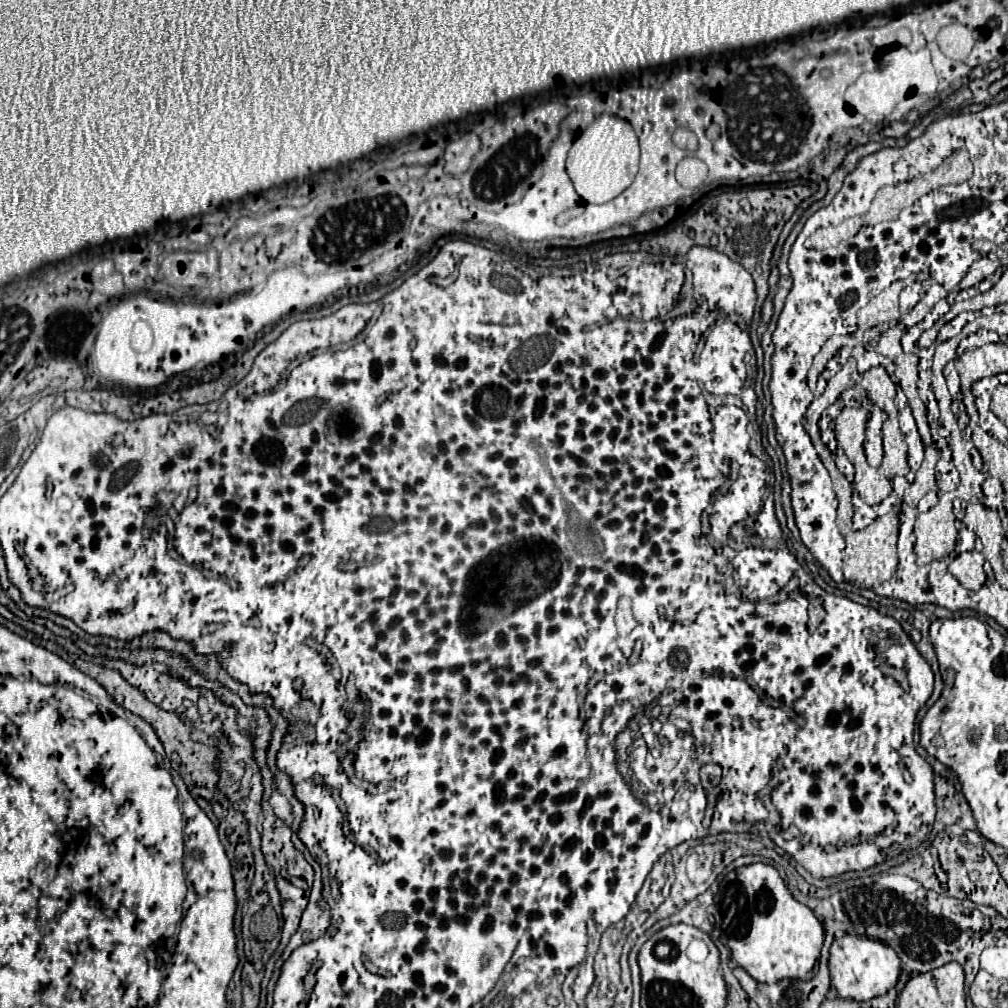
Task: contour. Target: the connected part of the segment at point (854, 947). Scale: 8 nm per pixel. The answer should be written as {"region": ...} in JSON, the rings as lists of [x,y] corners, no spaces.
{"region":[[[845,934],[843,938],[837,938],[831,944],[829,972],[831,972],[831,986],[835,986],[841,998],[861,1002],[887,994],[897,984],[901,964],[897,952],[889,944],[883,944],[881,940],[871,940],[867,936]]]}

